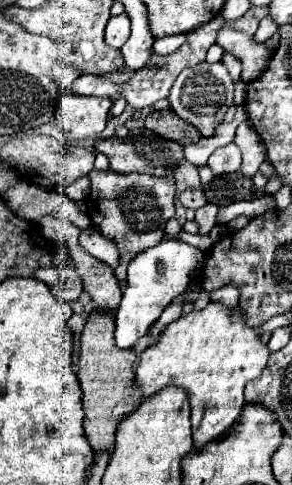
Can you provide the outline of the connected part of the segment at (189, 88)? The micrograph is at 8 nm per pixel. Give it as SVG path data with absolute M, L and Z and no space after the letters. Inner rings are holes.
M201 62L195 68L189 68L179 74L167 100L171 104L171 110L177 112L179 118L193 124L203 136L213 136L217 124L223 122L225 112L233 102L233 90L235 90L235 84L221 62L217 64Z

